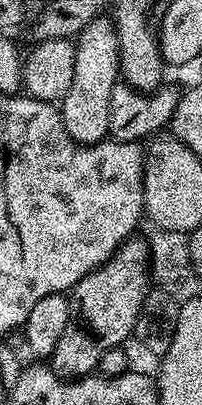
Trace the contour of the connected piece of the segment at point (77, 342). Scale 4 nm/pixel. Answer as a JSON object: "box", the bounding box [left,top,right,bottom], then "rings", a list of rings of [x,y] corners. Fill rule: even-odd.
{"box":[51,237,151,380],"rings":[[[137,237],[126,238],[107,262],[73,285],[68,295],[70,320],[51,355],[51,368],[60,378],[76,380],[92,375],[97,370],[103,352],[125,344],[128,338],[130,341],[131,335],[136,331],[137,317],[145,303],[145,296],[151,289],[149,244],[144,237]]]}

